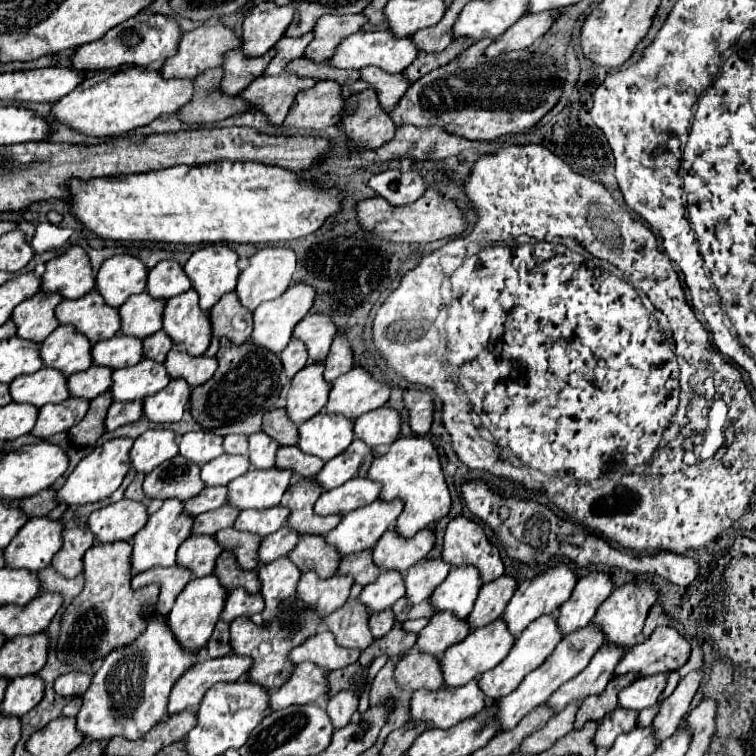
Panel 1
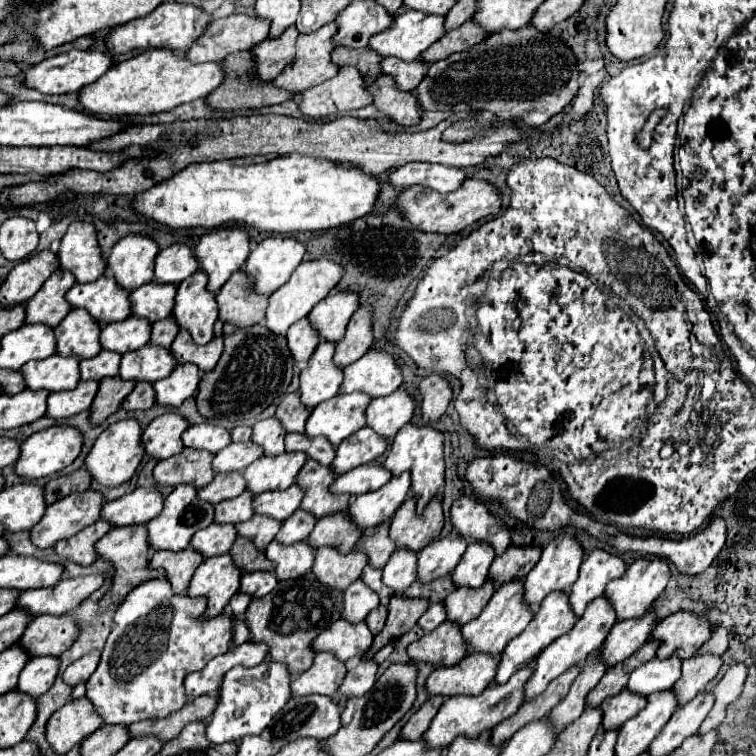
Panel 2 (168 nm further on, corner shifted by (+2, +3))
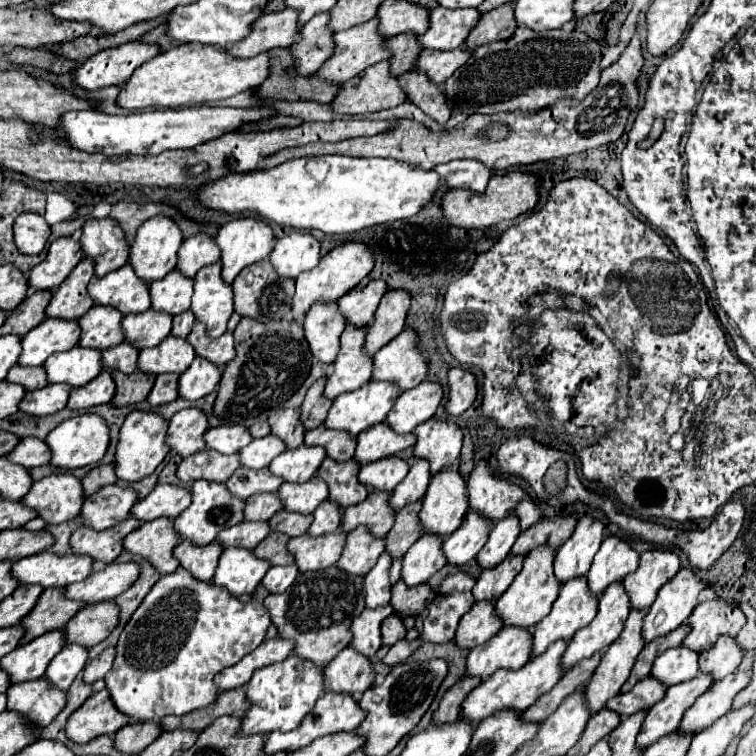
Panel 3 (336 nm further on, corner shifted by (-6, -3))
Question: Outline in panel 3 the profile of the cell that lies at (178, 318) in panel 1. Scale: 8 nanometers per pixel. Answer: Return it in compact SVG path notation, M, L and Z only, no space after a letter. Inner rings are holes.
M220 263L208 265L196 273L190 311L194 313L196 321L206 325L206 331L212 339L226 331L226 323L234 311L234 305L232 287L220 277Z

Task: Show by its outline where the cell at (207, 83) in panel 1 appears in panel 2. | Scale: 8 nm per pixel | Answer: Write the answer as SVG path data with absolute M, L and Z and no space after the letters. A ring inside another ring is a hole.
M252 51L232 53L232 55L228 55L228 59L224 59L224 65L226 65L224 83L216 91L212 91L212 95L208 95L208 101L216 109L260 109L264 105L276 105L276 103L294 99L294 93L256 77L256 63L254 63Z

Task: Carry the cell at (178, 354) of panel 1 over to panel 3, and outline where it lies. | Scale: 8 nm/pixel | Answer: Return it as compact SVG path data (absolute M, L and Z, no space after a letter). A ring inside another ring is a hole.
M194 323L194 329L188 335L188 341L192 343L196 355L206 357L208 361L212 361L218 367L224 367L228 361L234 359L234 355L232 355L232 349L234 349L232 333L224 333L218 339L210 339L204 331L204 325Z

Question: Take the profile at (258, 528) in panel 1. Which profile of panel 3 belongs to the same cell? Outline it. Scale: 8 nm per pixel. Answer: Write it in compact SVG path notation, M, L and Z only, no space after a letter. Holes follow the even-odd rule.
M312 477L302 485L294 485L294 483L280 485L278 497L284 505L284 511L310 515L328 497L328 487L322 479Z

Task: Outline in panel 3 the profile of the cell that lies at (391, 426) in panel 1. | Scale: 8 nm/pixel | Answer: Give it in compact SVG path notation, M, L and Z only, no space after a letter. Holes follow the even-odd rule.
M422 381L410 391L400 393L396 405L390 409L386 423L392 431L404 435L414 431L420 423L428 421L442 401L442 387L438 383Z

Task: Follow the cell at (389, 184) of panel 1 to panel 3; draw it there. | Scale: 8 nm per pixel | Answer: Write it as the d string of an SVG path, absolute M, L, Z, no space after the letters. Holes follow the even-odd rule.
M462 159L462 161L450 161L432 167L440 175L446 187L450 189L468 189L474 193L484 193L488 179L490 179L490 169L486 169L480 161L474 159Z

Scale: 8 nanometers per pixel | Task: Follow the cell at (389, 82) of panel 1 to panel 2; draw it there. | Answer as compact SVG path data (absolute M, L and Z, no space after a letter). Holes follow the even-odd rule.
M386 57L382 61L382 71L392 75L402 91L414 91L418 87L418 83L424 79L424 75L428 71L428 63L424 63L422 59L402 61L396 57Z

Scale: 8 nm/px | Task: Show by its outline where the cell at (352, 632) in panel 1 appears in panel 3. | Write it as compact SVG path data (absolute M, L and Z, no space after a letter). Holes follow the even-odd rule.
M382 553L378 563L370 569L370 573L364 577L364 603L368 609L384 607L390 603L390 581L388 581L388 569L390 569L390 557L388 553Z

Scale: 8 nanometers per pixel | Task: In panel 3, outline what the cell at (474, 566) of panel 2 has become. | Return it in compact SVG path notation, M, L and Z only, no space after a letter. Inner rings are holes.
M506 517L504 521L498 521L492 527L486 545L480 549L476 557L478 565L482 569L494 569L500 561L504 561L504 557L508 557L510 547L518 539L518 535L520 535L520 527L516 517Z

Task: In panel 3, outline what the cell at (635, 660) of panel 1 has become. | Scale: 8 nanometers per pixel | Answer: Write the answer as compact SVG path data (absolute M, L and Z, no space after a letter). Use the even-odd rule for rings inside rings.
M706 601L694 607L686 625L690 633L682 641L684 647L702 653L710 649L722 635L736 637L736 633L746 623L744 613L726 601Z

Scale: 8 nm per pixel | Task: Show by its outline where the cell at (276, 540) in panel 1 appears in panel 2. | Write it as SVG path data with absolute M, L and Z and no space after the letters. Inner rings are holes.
M296 509L296 513L292 513L284 521L284 525L278 531L276 539L280 543L284 543L284 545L290 545L290 543L296 543L296 541L304 541L310 535L310 531L314 529L314 525L316 525L316 517L312 513Z

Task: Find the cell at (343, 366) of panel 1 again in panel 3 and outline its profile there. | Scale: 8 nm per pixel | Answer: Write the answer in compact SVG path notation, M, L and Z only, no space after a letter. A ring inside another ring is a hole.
M402 289L388 291L374 313L372 325L366 327L362 353L374 357L384 345L388 345L404 329L408 307L410 307L410 295L406 291Z

